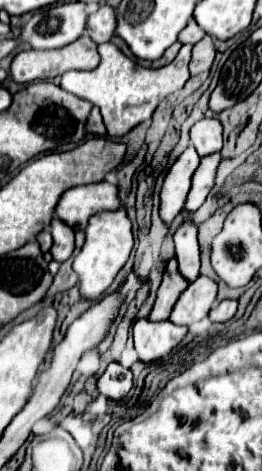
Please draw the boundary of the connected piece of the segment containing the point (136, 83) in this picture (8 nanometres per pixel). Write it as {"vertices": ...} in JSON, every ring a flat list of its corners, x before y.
{"vertices":[[113,42,99,44,99,54,101,62,97,68,87,72,81,70,65,72,61,76,61,88,95,104,101,110,109,136,125,136,137,124,149,120,157,104,171,92,179,90,189,80,187,64,191,60,191,44,183,44,175,60,161,68,145,68,137,64,135,60,125,56]]}

